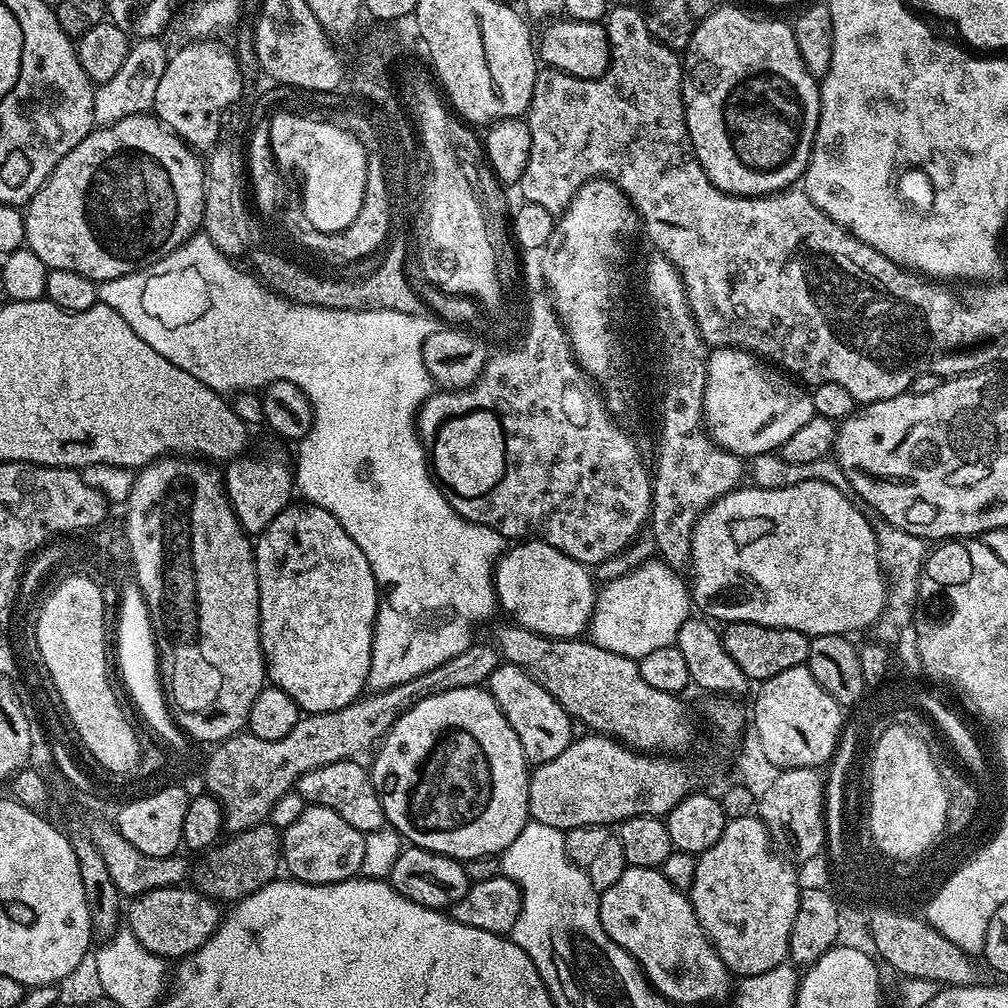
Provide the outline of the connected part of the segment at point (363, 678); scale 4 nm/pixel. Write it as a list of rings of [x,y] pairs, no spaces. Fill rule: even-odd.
[[[296,502],[284,508],[278,514],[278,518],[274,518],[274,522],[270,522],[268,529],[259,533],[254,544],[254,551],[256,553],[256,577],[260,591],[260,645],[264,651],[267,679],[275,687],[290,694],[290,698],[294,698],[297,706],[308,714],[333,712],[350,706],[355,700],[360,699],[368,683],[372,665],[372,634],[376,630],[376,612],[380,609],[382,599],[382,593],[374,578],[374,570],[370,570],[370,562],[366,562],[366,554],[362,554],[358,542],[354,542],[354,538],[350,538],[350,534],[346,534],[346,530],[338,522],[338,518],[334,518],[334,514],[330,514],[324,508],[319,508],[316,504],[307,502]],[[314,592],[318,592],[316,594],[316,598],[318,598],[316,600],[318,602],[316,604],[316,638],[318,638],[318,642],[320,640],[324,642],[326,640],[324,636],[328,636],[328,652],[324,650],[324,654],[320,656],[320,666],[314,666]]]

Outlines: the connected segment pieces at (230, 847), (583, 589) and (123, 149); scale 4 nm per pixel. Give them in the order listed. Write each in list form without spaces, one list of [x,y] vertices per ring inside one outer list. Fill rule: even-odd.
[[[270,822],[255,824],[246,830],[229,835],[223,842],[217,843],[207,853],[208,856],[200,865],[195,865],[195,887],[202,895],[214,901],[239,902],[245,900],[250,894],[262,890],[269,882],[277,879],[282,868],[282,832]]]
[[[528,538],[513,544],[516,545],[511,545],[496,561],[494,579],[499,607],[503,611],[505,608],[520,627],[543,636],[553,636],[555,640],[583,637],[596,608],[598,584],[593,573],[545,540]]]
[[[152,114],[126,116],[113,124],[93,127],[88,136],[82,138],[82,142],[78,142],[78,146],[74,146],[74,150],[70,150],[70,154],[66,154],[60,159],[58,166],[37,188],[32,199],[23,209],[26,246],[34,254],[38,254],[38,258],[42,258],[42,262],[48,269],[74,270],[97,282],[120,280],[126,274],[136,272],[139,268],[154,263],[155,260],[170,254],[174,249],[185,244],[187,240],[192,239],[194,233],[201,227],[206,195],[206,188],[204,188],[204,184],[206,185],[206,164],[203,159],[200,161],[195,155],[199,156],[175,132],[172,132],[167,125],[161,123]]]

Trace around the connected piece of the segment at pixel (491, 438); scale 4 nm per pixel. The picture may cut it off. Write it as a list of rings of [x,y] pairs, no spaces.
[[[490,412],[448,416],[436,438],[436,460],[430,465],[430,468],[438,468],[438,474],[434,477],[436,483],[450,490],[450,494],[444,496],[478,504],[478,500],[486,498],[496,486],[504,482],[502,458],[508,458],[508,446],[512,446],[510,432],[506,432],[506,428],[508,426]]]

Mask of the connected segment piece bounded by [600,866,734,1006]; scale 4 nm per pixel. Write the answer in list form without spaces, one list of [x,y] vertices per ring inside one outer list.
[[[630,866],[624,871],[622,878],[618,878],[614,886],[610,886],[610,890],[600,893],[600,921],[612,935],[612,940],[636,959],[648,983],[665,1000],[671,1000],[673,1005],[704,1004],[707,1000],[720,1000],[724,995],[729,995],[734,984],[733,977],[717,954],[712,941],[702,930],[692,909],[691,899],[681,889],[675,888],[664,877],[663,871]]]

